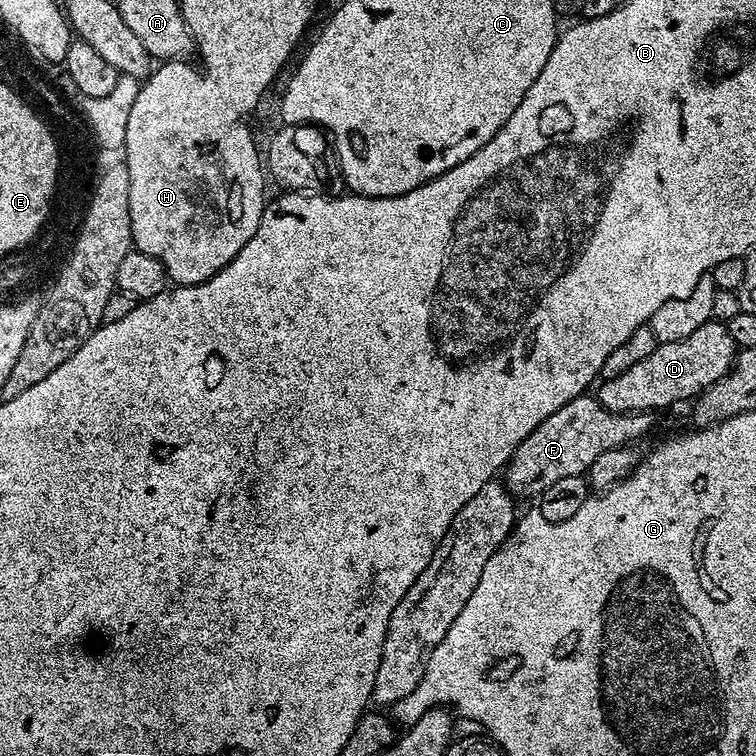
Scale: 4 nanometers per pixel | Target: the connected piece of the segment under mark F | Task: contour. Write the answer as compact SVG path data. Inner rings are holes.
M581 394L575 396L566 406L562 406L554 414L550 414L537 426L531 434L526 437L520 445L512 452L512 459L506 465L508 480L506 487L513 497L520 496L539 497L540 493L546 490L558 478L570 478L571 476L584 476L606 450L615 448L627 448L635 445L635 440L640 440L652 428L652 412L611 412L600 405L599 400L592 394Z

